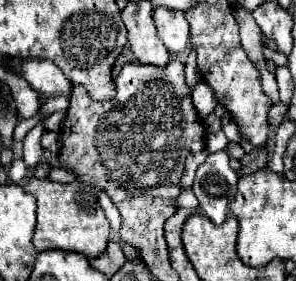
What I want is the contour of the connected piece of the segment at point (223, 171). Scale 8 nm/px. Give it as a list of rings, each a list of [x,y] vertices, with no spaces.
[[[227,152],[209,154],[207,160],[197,168],[193,192],[199,200],[201,212],[213,222],[223,224],[227,218],[229,202],[235,198],[237,174],[229,166]]]

